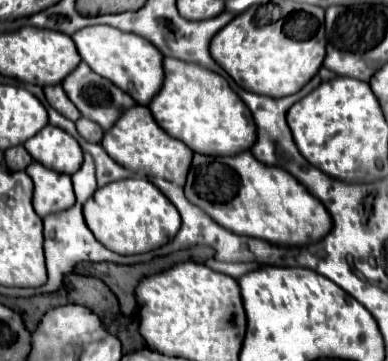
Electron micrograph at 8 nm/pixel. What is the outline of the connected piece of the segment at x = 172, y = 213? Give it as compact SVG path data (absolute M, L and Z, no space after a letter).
M127 178L97 188L85 202L83 216L93 236L117 254L143 254L167 244L181 228L177 208L149 180Z

